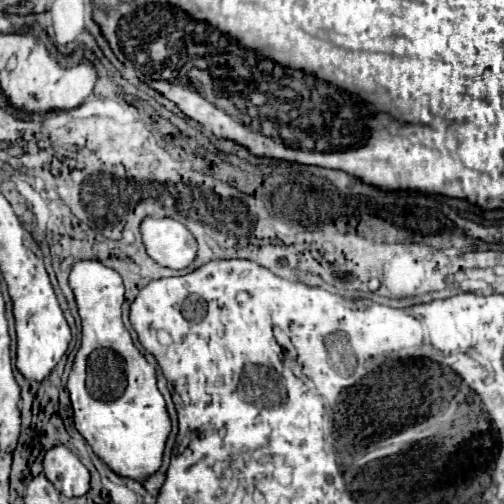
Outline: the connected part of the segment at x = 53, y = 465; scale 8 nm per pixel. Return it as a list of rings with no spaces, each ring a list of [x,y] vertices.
[[[54,446],[44,456],[44,476],[66,498],[84,496],[90,490],[90,472],[66,446]]]

